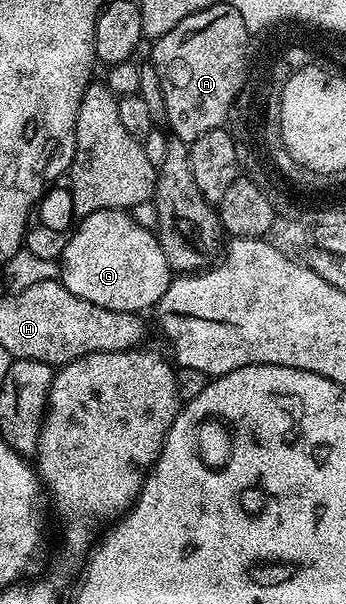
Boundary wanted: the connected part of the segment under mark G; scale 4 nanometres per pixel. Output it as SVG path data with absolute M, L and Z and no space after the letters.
M126 210L98 211L92 215L84 215L78 220L79 228L64 242L61 264L63 275L61 281L77 297L85 301L93 301L93 305L101 305L114 311L146 312L146 307L154 308L159 299L169 289L173 278L173 270L166 260L165 253L159 243L159 236L149 226L142 227L135 219L130 219Z

